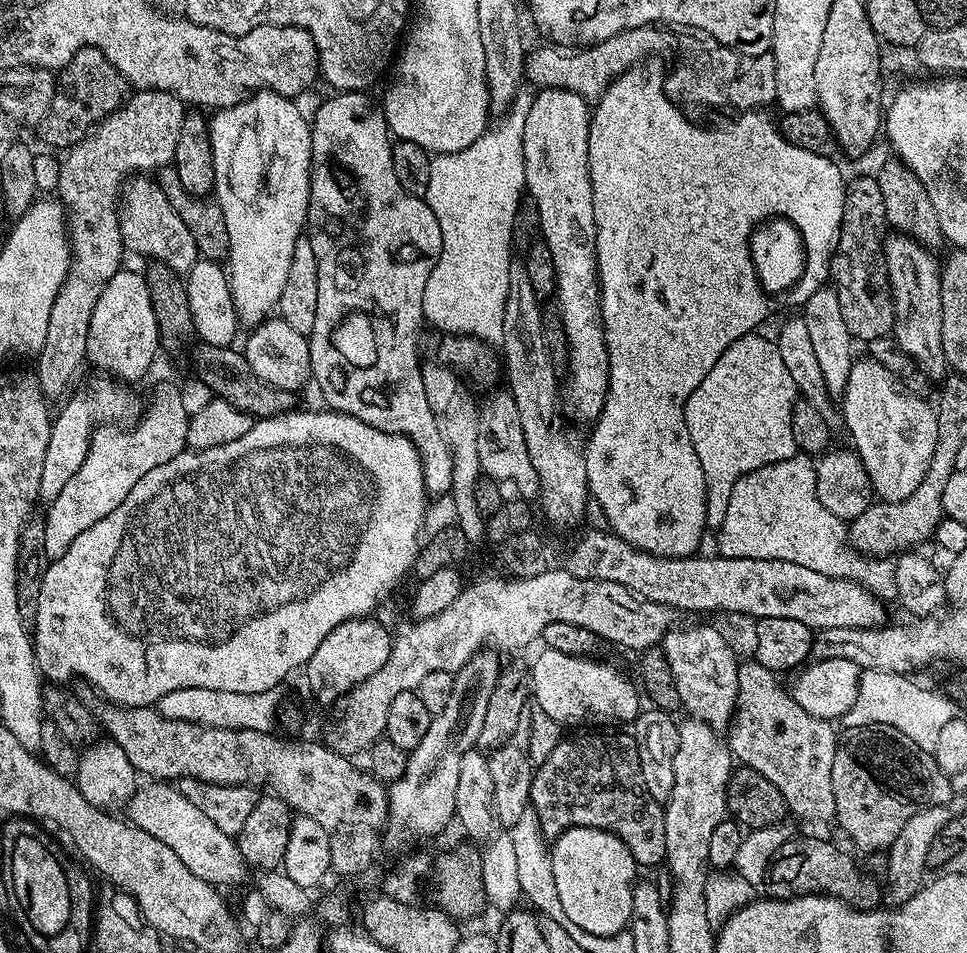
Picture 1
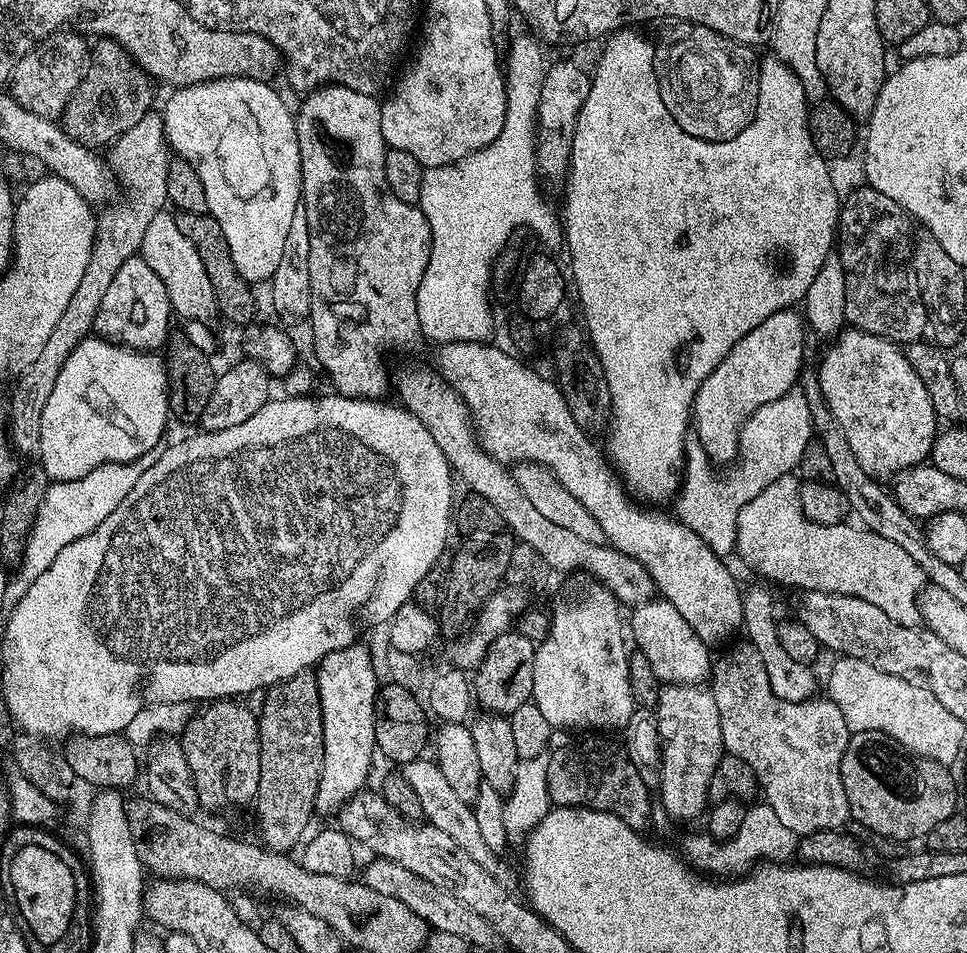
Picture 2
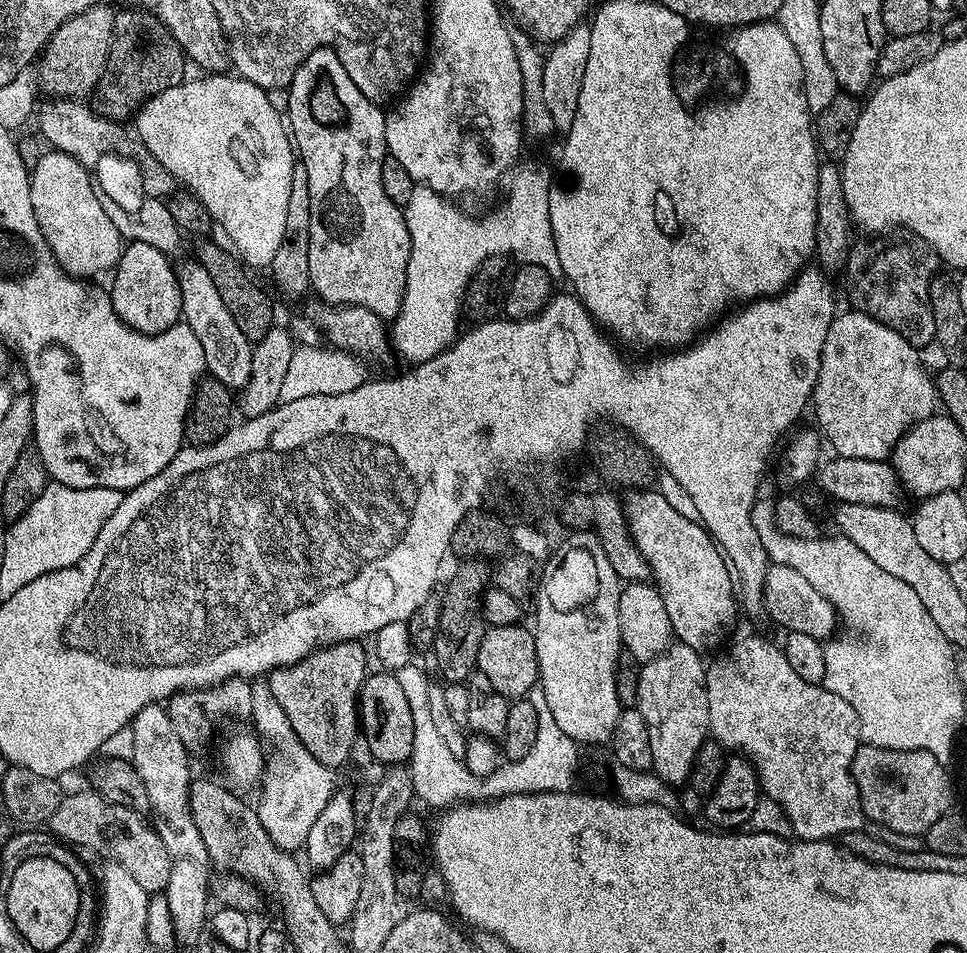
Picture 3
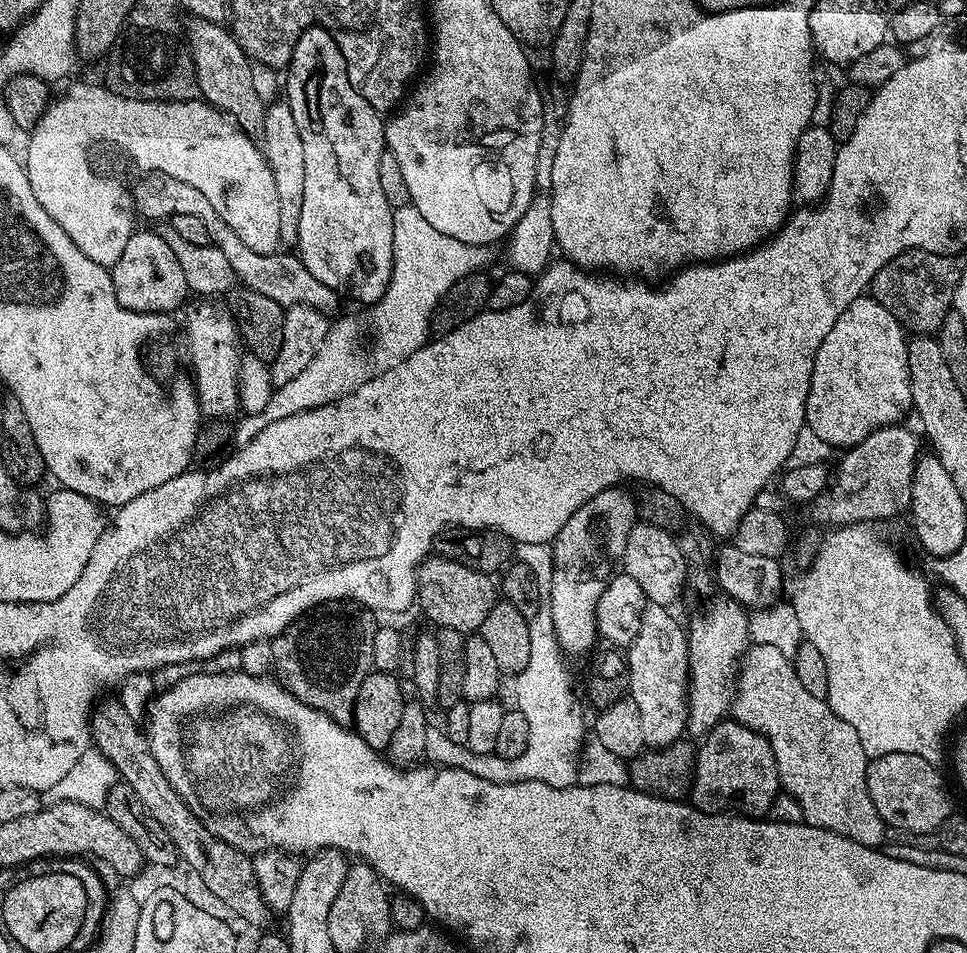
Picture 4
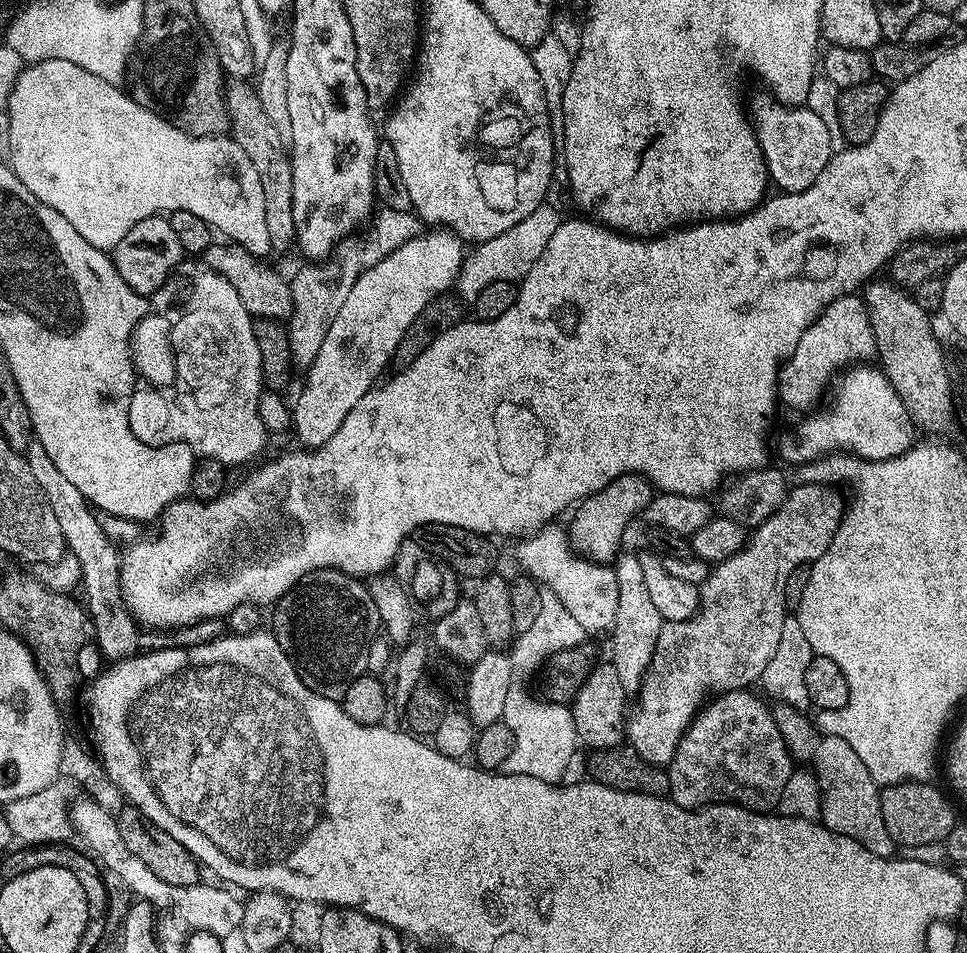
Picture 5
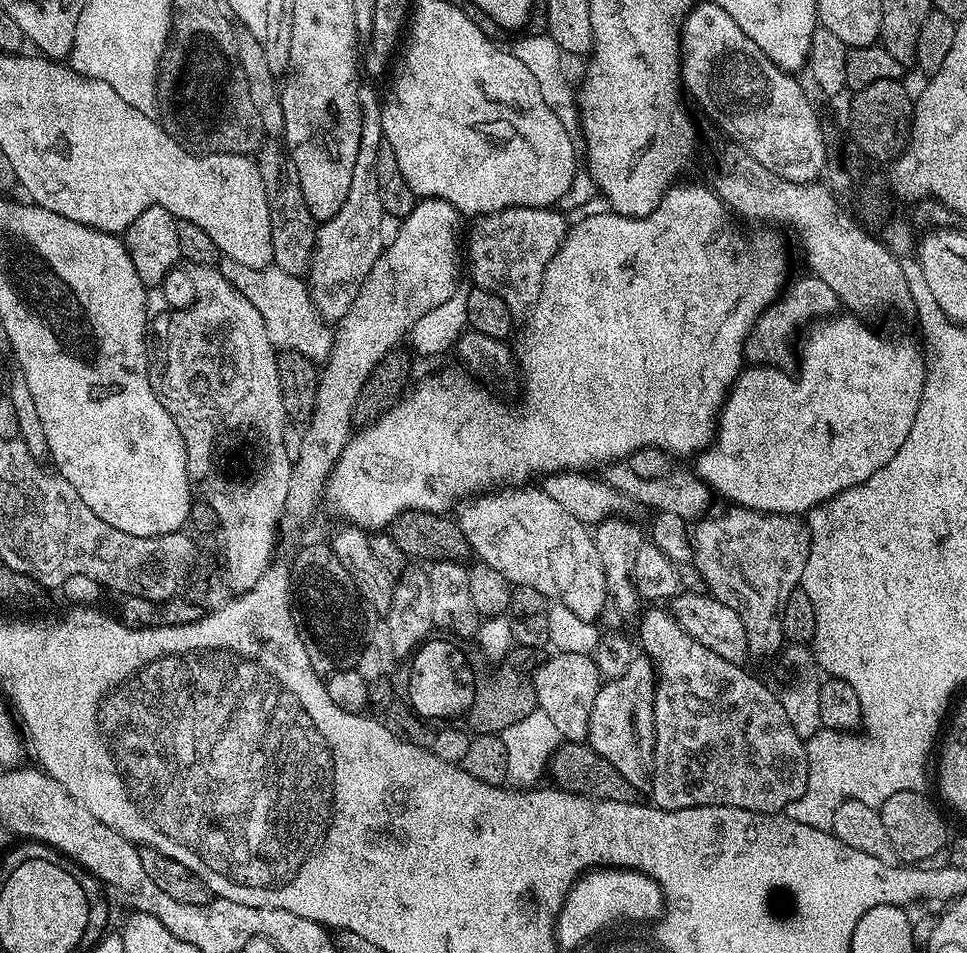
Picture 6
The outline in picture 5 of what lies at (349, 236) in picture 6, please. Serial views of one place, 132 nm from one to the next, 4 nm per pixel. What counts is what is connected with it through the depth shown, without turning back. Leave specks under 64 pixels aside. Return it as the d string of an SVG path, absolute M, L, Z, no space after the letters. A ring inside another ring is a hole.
M345 238L332 249L330 255L322 260L309 263L296 277L291 277L292 314L286 321L286 331L290 342L290 354L293 365L297 369L306 370L318 358L318 350L330 331L334 318L338 318L338 310L342 310L350 290L354 290L354 282L366 267L364 252L356 238Z

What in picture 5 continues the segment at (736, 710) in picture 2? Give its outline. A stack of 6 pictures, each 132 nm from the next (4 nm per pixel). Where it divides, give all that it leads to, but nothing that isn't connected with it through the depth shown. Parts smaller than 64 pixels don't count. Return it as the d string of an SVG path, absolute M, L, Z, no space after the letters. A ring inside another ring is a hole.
M789 706L777 707L774 712L782 730L782 738L793 757L800 761L812 756L810 772L820 788L820 820L824 827L831 832L846 834L846 838L854 838L854 842L866 846L870 854L891 857L898 845L890 838L886 822L882 822L881 789L874 778L870 778L866 766L862 766L862 758L858 758L858 754L850 750L847 742L837 736L818 735L815 723L809 717L807 720L804 714Z

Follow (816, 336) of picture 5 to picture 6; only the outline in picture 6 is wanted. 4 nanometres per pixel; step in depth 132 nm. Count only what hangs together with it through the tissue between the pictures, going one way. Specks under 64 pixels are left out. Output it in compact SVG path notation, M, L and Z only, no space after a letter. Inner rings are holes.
M803 274L791 281L785 287L781 297L766 309L762 315L754 322L750 334L744 340L744 359L752 366L784 366L787 360L794 356L794 348L788 343L792 340L792 335L805 326L827 318L841 307L838 294L822 282L822 278L811 274Z

